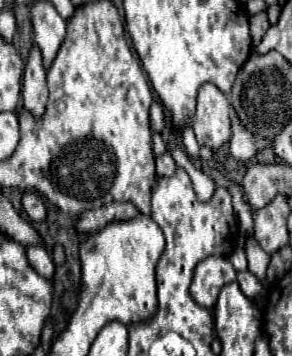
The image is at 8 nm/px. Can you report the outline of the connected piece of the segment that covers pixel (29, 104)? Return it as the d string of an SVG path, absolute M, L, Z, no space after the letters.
M33 47L23 75L23 107L29 109L33 117L41 117L47 107L47 97L49 97L49 91L45 81L45 67L43 67L39 49Z

